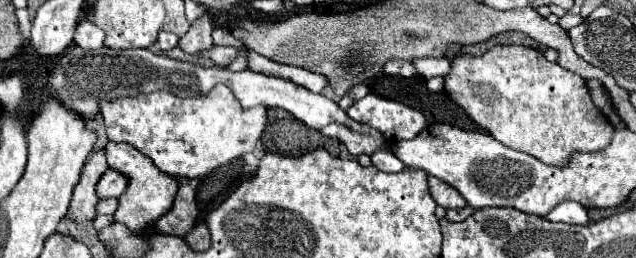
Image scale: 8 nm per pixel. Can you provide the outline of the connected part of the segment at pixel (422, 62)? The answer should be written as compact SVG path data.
M445 56L443 58L419 58L419 60L413 60L413 66L425 78L447 76L451 72L451 60Z

